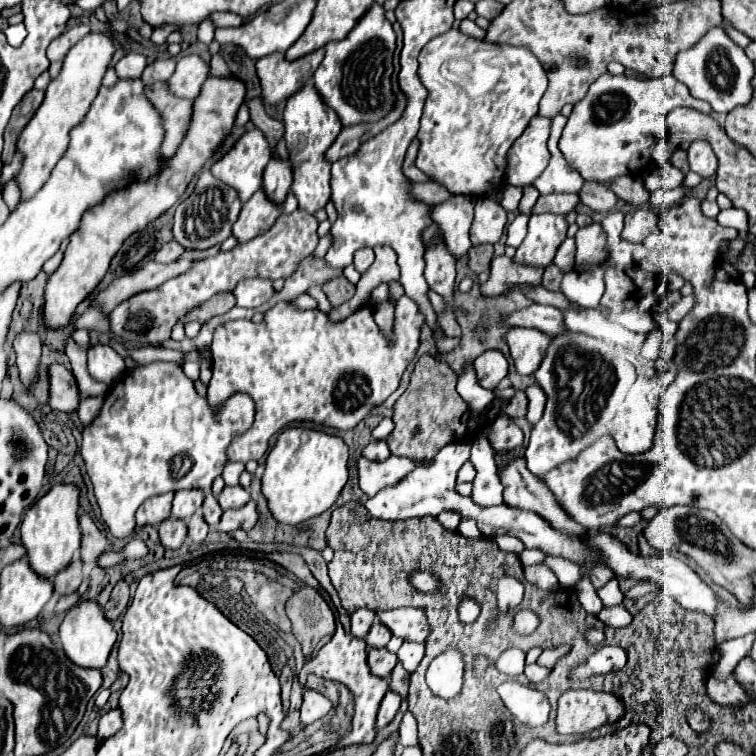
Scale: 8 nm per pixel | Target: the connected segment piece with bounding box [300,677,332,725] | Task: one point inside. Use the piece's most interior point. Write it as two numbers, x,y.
314,705

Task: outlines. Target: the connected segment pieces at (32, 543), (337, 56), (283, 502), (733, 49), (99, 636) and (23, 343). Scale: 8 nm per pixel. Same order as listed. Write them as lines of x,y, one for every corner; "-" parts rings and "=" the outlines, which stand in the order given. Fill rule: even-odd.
76,483
54,485
44,497
40,497
30,509
26,509
20,527
22,545
26,547
26,557
30,561
30,567
36,569
38,575
46,575
46,579
54,577
78,553
82,541
78,509
80,509
80,487
=
374,3
368,13
356,23
356,27
342,41
332,41
326,47
326,55
314,73
314,85
338,113
342,125
356,125
358,121
378,121
394,107
392,93
392,55
396,49
396,37
390,21
384,17
384,7
=
308,427
284,429
266,457
266,471
262,477
262,493
268,499
274,519
296,525
332,507
348,481
346,463
348,445
342,437
=
712,27
696,45
676,55
672,75
684,85
688,85
690,93
696,99
710,101
712,109
718,113
728,113
730,109
750,101
750,95
752,95
750,79
754,75
754,65
746,57
744,49
728,37
724,27
=
82,599
78,601
64,617
62,625
60,625
60,641
62,641
62,649
64,653
78,665
82,667
94,667
100,669
106,665
108,655
114,647
118,639
118,633
112,627
112,621
104,615
102,607
96,601
90,599
=
20,333
14,339
14,351
16,351
16,365
20,369
22,383
26,389
32,389
32,381
36,379
36,367
42,351
42,341
38,333

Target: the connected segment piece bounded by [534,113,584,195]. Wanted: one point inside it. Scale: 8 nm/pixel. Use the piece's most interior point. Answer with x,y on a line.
552,180

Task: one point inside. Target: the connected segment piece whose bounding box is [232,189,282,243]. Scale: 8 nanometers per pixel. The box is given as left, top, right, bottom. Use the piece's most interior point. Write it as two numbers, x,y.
258,213

